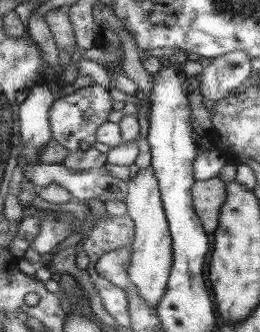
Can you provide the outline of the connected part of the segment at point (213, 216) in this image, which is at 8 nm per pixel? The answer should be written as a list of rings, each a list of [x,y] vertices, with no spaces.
[[[217,177],[197,181],[192,188],[192,200],[205,232],[213,235],[220,227],[220,210],[228,197],[226,184]]]

